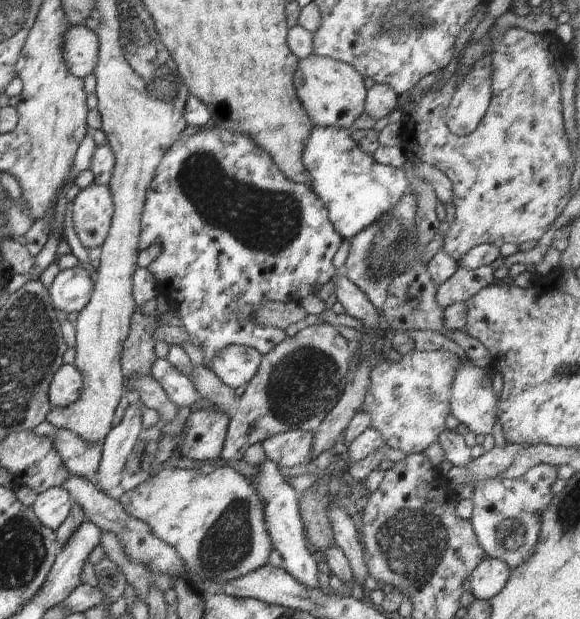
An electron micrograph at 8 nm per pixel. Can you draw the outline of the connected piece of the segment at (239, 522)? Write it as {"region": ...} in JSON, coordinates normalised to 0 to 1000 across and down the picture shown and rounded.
{"region":[[[397,751],[372,754],[371,761],[357,767],[345,766],[343,759],[290,754],[228,792],[202,795],[200,808],[228,835],[250,842],[276,871],[307,892],[333,935],[388,940],[462,911],[471,880],[459,855],[453,809],[431,775]]]}

